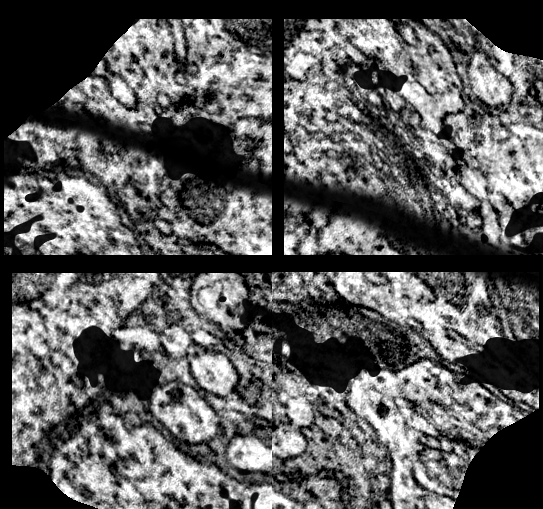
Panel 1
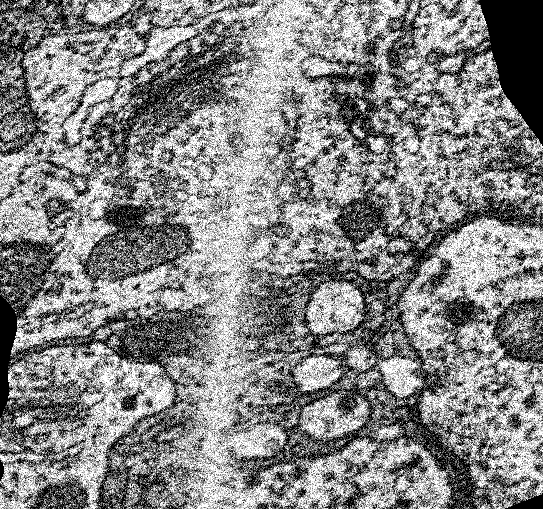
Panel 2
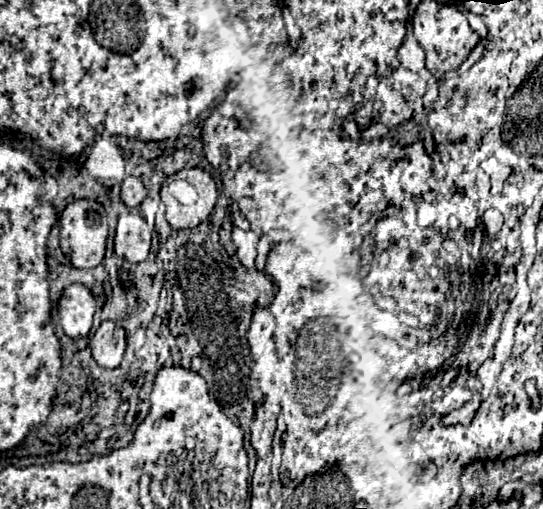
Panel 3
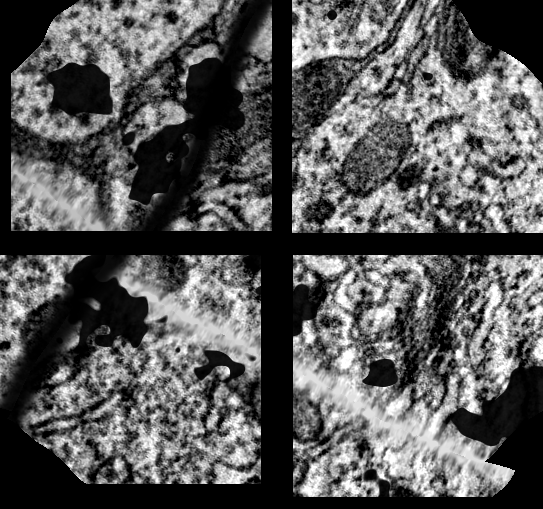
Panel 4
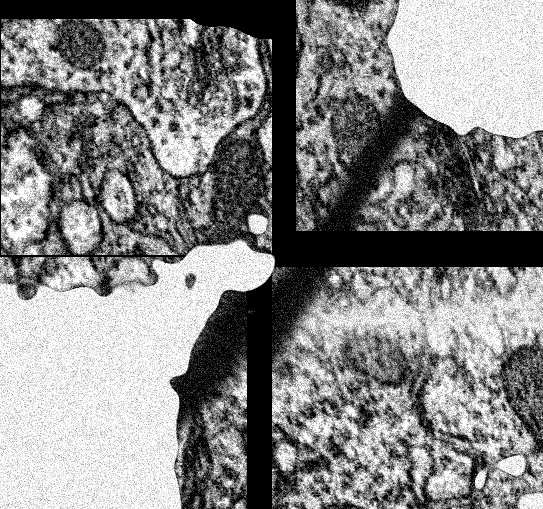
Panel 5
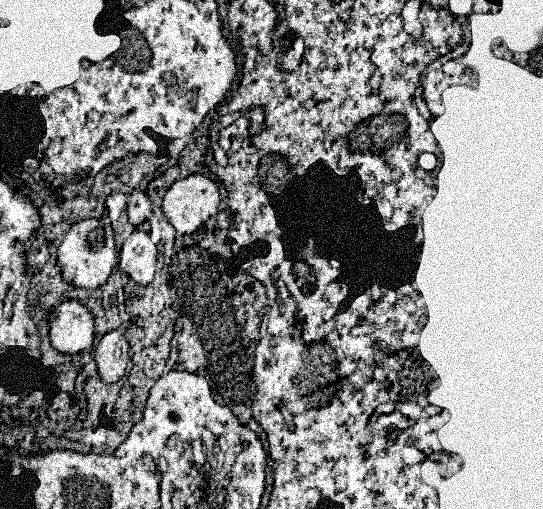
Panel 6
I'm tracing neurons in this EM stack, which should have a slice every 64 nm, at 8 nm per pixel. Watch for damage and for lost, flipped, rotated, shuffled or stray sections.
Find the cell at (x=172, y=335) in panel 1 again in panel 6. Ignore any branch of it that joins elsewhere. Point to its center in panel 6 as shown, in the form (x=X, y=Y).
(x=138, y=209)

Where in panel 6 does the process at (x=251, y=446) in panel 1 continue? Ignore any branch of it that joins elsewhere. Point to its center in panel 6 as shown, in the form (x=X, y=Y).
(x=71, y=325)

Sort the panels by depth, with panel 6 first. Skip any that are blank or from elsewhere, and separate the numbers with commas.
6, 5, 4, 3, 2, 1

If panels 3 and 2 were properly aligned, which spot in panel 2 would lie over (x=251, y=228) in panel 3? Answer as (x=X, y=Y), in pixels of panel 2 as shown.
(x=291, y=255)

